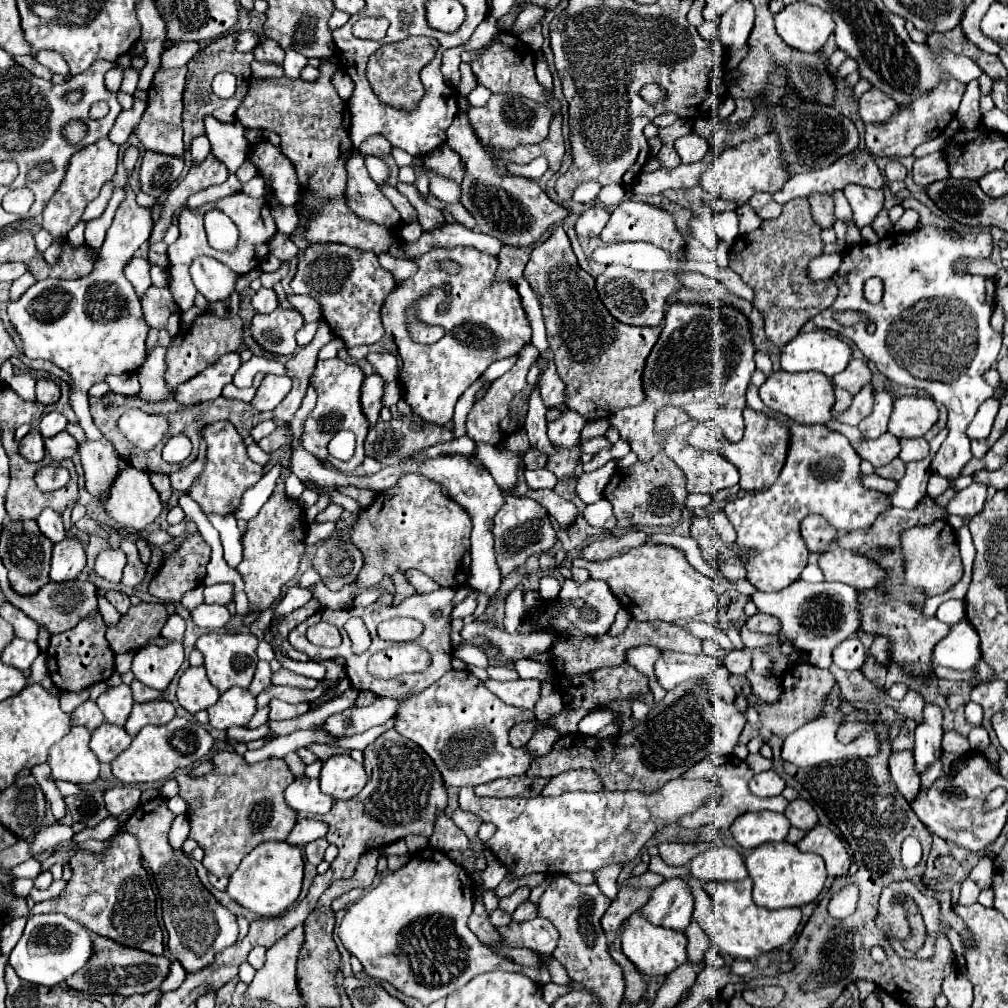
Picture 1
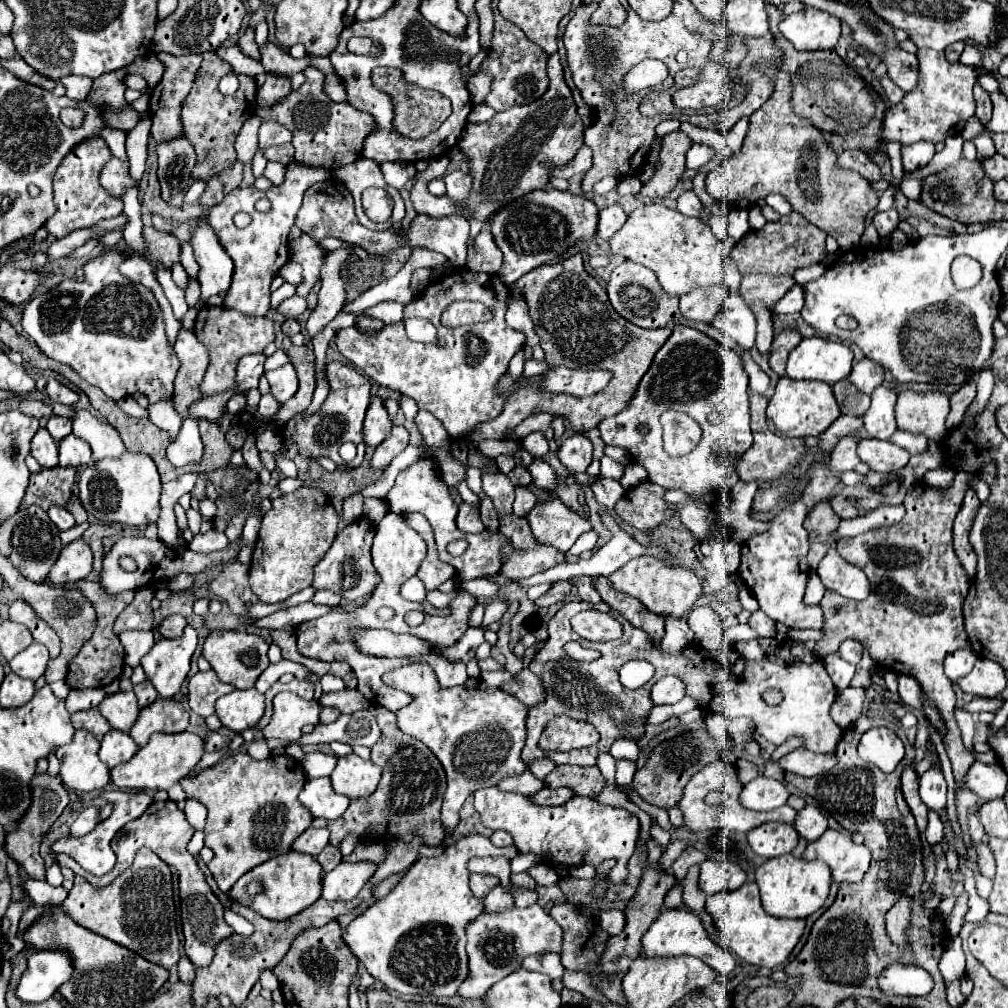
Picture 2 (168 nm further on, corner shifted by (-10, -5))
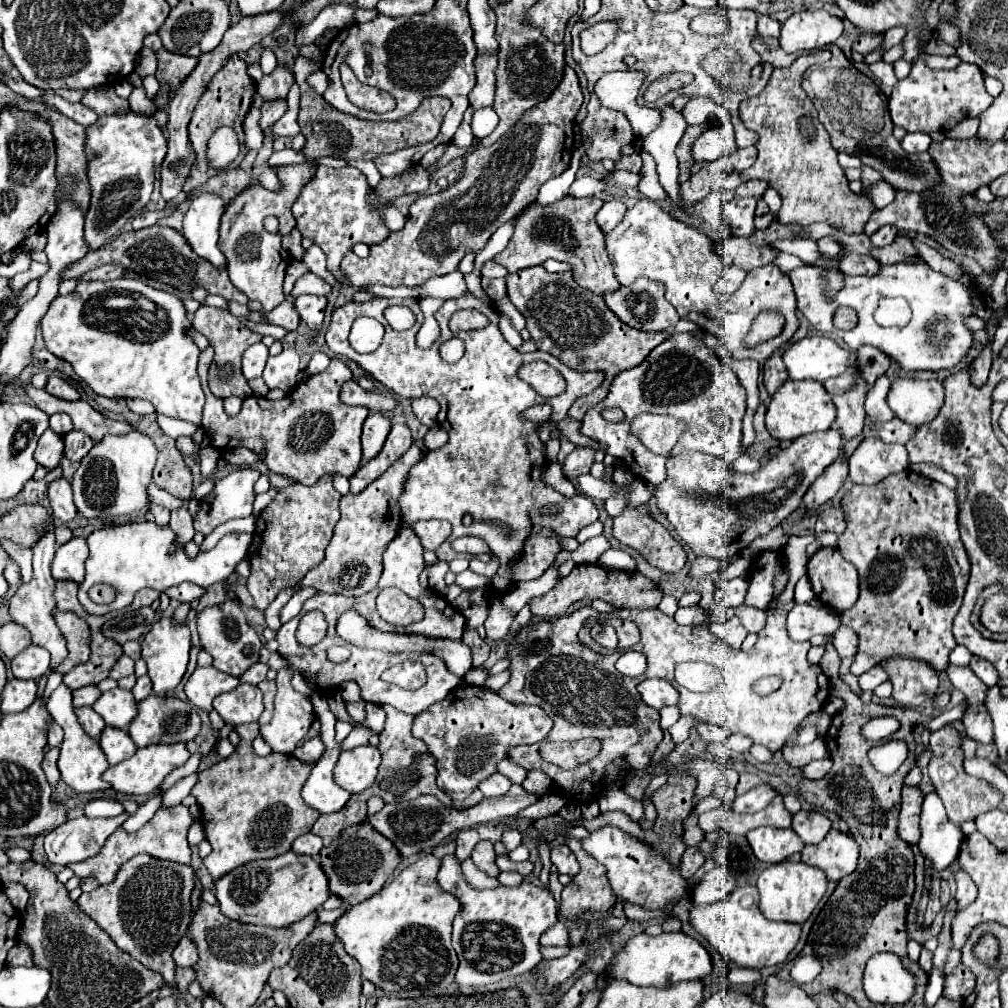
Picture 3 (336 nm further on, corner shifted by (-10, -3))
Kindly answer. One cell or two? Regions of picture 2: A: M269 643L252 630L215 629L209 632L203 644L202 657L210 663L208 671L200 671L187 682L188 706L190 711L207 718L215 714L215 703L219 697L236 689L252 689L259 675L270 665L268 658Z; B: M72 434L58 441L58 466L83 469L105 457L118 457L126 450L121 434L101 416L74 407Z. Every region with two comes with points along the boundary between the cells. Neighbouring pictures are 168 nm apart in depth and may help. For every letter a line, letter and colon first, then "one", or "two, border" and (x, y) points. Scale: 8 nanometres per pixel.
A: two, border (212, 667), (221, 680), (236, 687)
B: two, border (72, 434), (82, 438), (88, 444), (91, 450), (92, 461)

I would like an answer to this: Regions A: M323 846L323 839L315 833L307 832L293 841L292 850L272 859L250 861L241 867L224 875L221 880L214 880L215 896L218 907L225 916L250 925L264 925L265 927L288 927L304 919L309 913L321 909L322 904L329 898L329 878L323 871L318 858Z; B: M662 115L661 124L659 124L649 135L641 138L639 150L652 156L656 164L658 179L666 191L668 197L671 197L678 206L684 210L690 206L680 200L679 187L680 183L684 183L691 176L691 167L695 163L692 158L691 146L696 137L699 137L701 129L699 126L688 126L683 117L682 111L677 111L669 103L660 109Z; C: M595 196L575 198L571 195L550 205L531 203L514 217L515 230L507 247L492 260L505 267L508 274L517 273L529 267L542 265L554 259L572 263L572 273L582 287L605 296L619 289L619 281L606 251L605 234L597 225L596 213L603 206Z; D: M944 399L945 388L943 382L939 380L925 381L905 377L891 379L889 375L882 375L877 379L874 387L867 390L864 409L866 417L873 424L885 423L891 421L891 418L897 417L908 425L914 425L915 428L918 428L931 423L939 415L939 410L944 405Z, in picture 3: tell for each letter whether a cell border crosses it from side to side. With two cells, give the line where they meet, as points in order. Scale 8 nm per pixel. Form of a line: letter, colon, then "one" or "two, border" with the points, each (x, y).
A: two, border (291, 850), (298, 854), (306, 854), (317, 858)
B: two, border (687, 125), (675, 148), (679, 172), (677, 179), (680, 182)
C: one
D: two, border (892, 379), (886, 395), (886, 401), (895, 416)

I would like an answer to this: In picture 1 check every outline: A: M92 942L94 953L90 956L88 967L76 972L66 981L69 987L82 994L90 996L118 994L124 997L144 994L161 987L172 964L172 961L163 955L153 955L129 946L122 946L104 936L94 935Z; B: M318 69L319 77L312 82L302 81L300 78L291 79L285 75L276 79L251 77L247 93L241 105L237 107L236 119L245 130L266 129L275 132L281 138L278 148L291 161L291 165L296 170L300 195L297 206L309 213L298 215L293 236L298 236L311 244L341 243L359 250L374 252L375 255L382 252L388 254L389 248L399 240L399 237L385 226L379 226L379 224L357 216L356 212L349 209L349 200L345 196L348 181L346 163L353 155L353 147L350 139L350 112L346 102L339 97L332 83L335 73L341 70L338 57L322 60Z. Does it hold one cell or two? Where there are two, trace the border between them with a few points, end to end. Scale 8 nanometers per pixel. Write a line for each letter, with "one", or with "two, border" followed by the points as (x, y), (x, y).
A: one
B: one

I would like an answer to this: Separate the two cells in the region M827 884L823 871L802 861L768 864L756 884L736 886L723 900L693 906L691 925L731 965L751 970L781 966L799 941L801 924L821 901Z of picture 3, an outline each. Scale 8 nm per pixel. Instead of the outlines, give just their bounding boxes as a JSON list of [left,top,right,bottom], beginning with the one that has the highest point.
[[756,859,828,924],[690,884,802,970]]

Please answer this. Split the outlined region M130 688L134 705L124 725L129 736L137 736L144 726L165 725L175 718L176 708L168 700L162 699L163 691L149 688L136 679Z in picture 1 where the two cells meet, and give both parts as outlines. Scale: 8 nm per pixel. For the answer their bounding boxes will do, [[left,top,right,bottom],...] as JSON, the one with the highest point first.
[[130,679,163,703],[124,699,175,736]]

